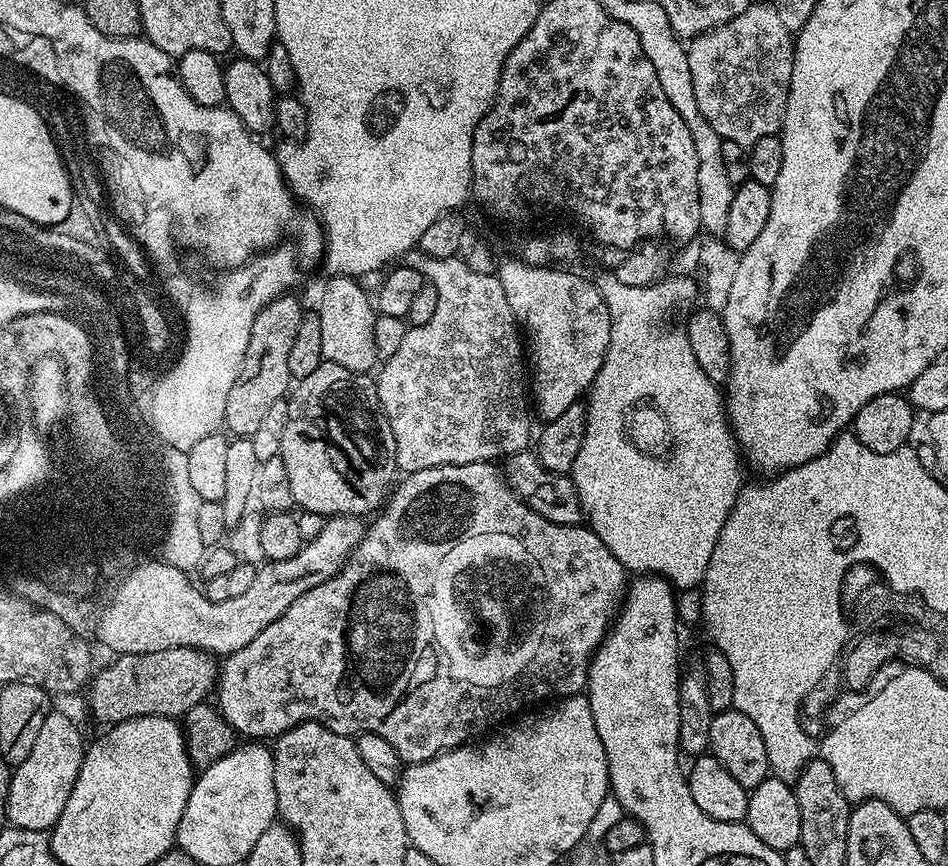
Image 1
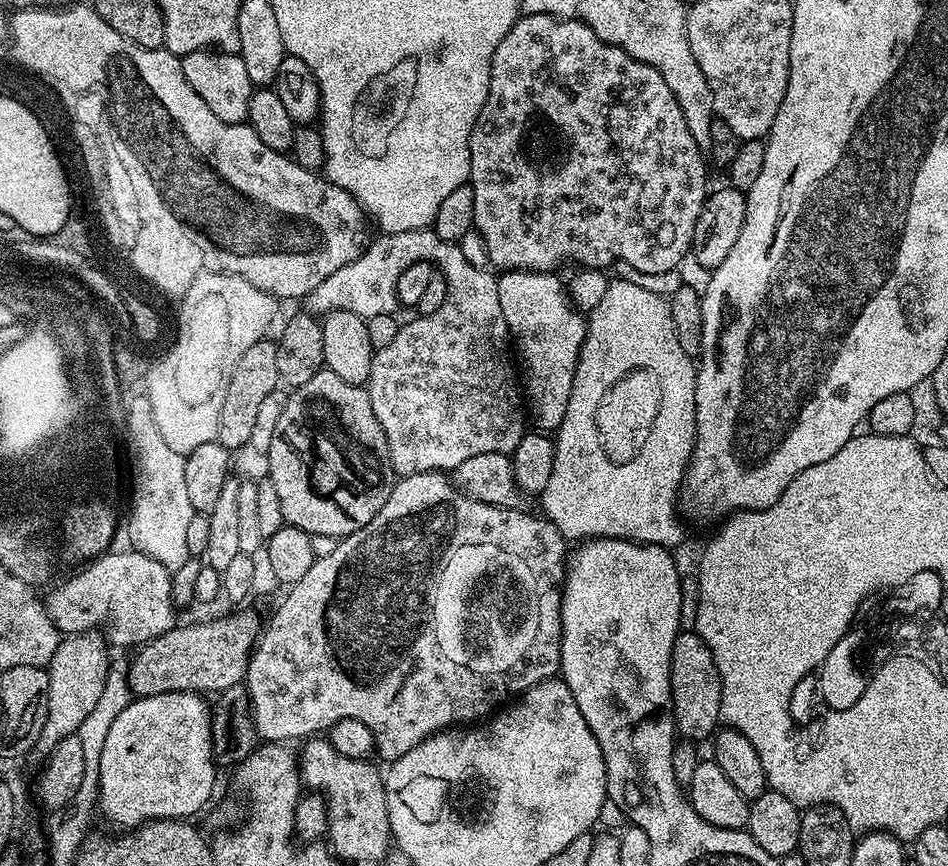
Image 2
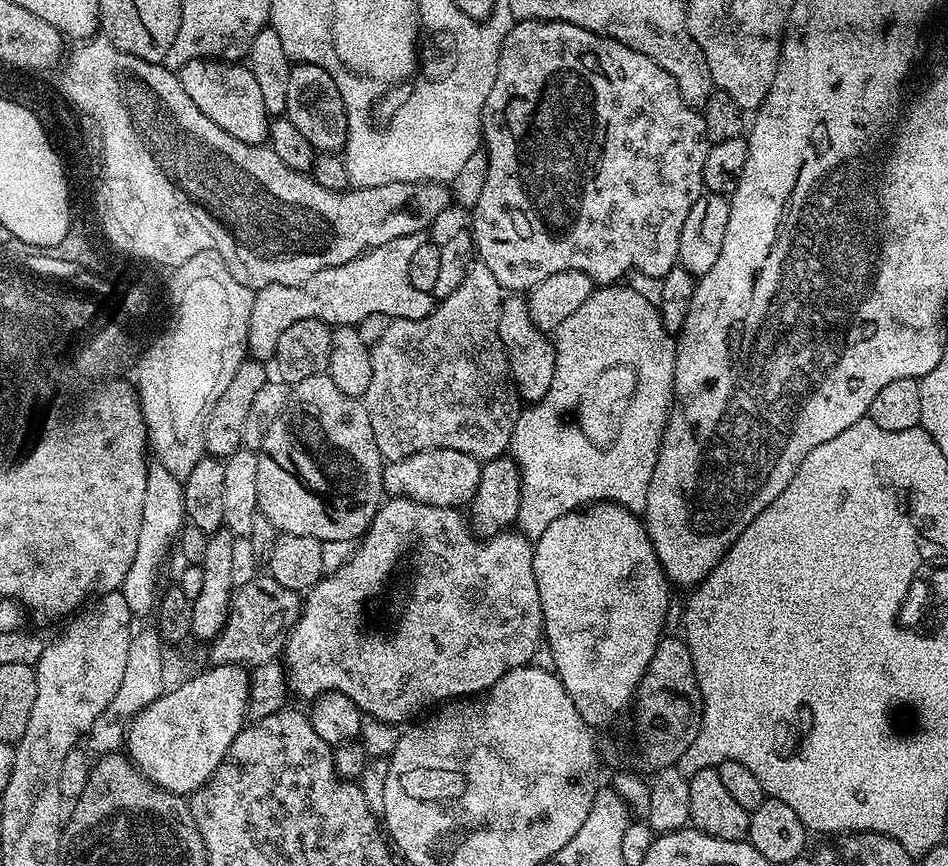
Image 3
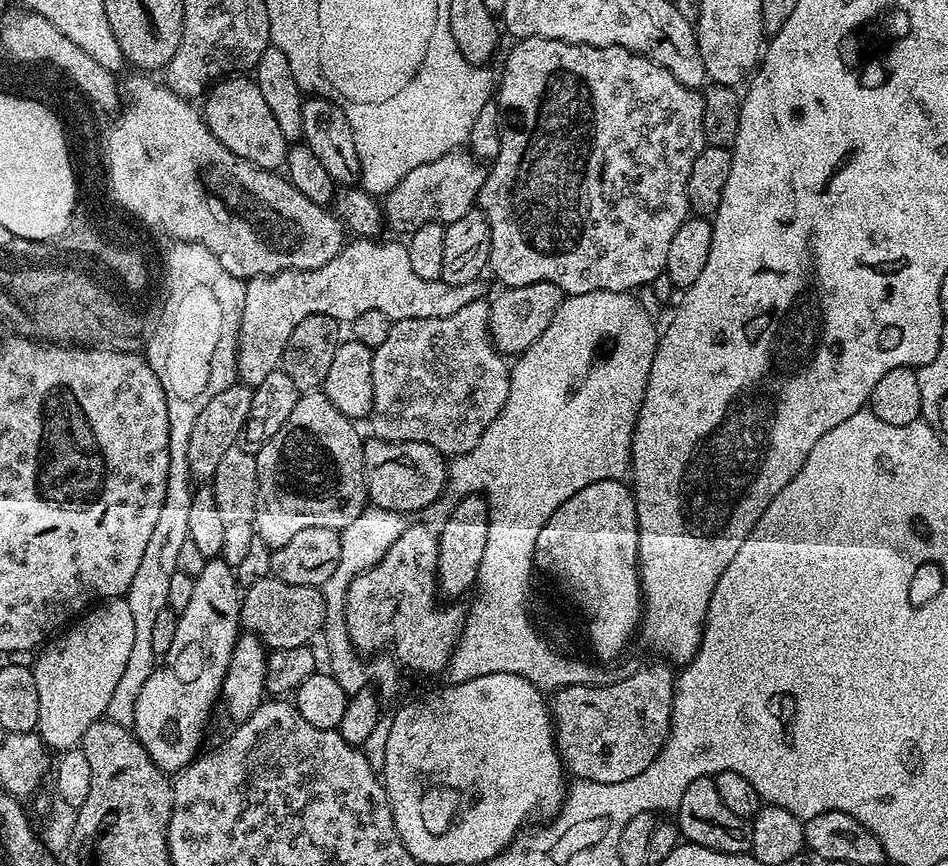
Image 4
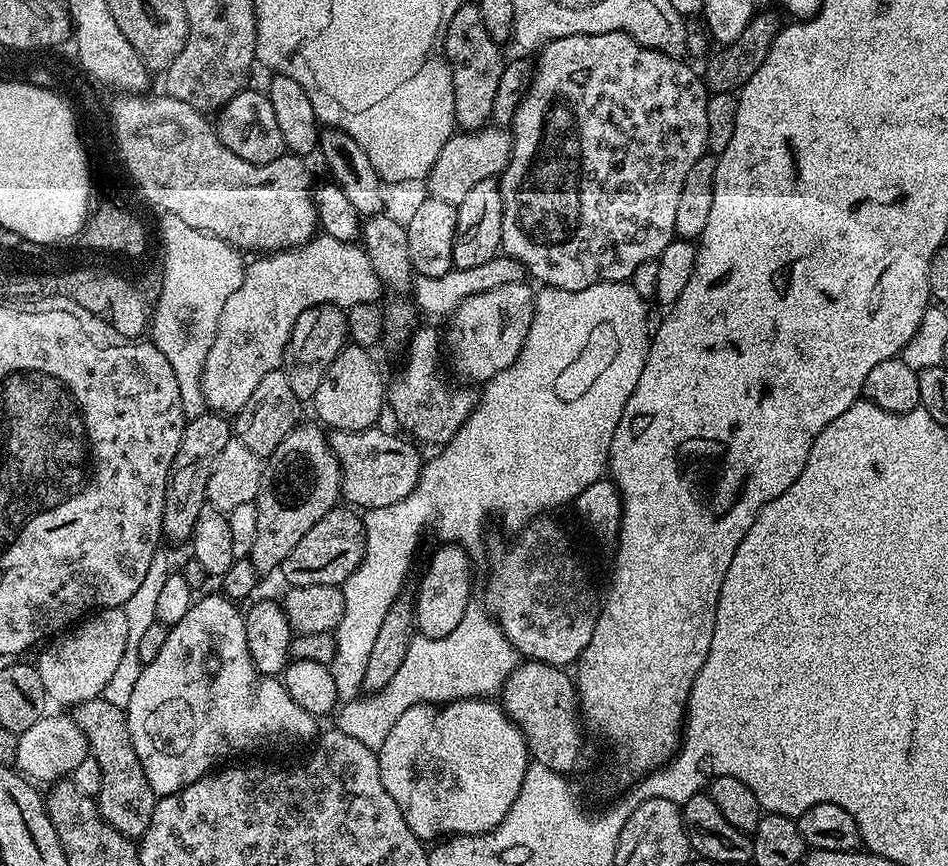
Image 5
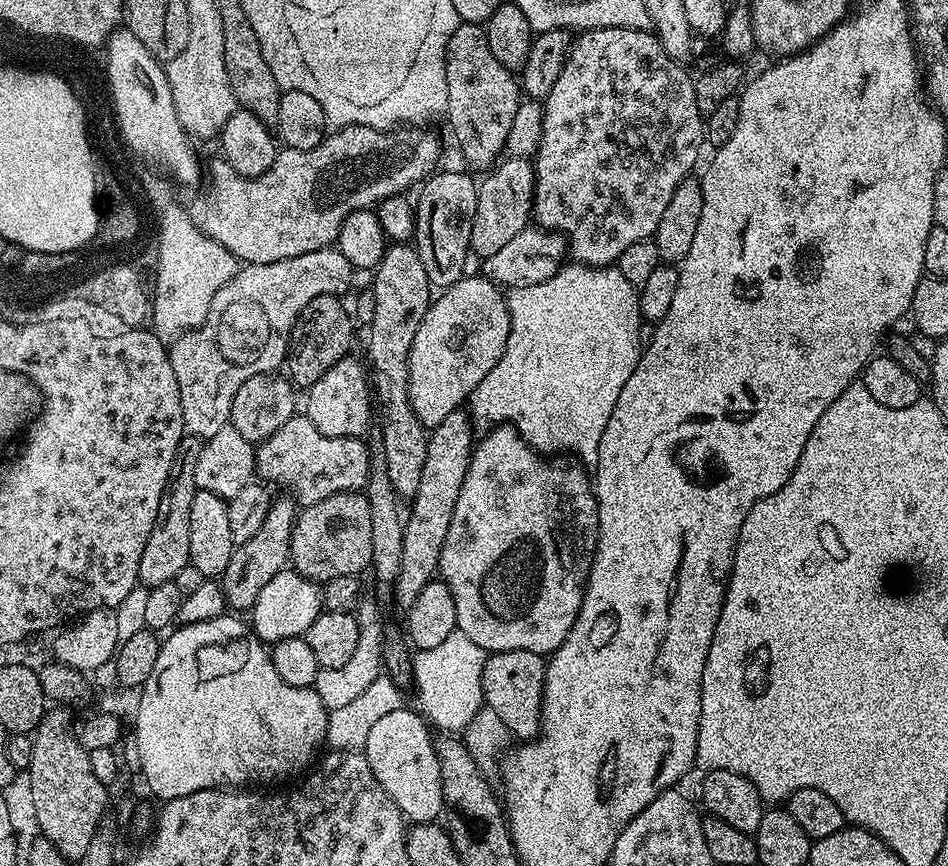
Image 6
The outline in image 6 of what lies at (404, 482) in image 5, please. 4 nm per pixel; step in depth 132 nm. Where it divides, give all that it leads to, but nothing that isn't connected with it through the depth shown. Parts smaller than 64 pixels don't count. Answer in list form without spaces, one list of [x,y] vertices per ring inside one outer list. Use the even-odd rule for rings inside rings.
[[[297,414],[256,448],[256,476],[269,485],[285,484],[289,488],[285,489],[291,493],[297,505],[322,502],[322,498],[330,498],[330,494],[355,492],[368,483],[368,446],[360,438],[330,438],[322,434],[322,430],[318,430],[307,415]]]

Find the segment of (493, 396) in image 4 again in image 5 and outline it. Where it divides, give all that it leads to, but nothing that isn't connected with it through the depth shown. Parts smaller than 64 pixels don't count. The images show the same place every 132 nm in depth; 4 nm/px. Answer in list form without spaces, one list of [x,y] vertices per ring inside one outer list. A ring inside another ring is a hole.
[[[417,327],[406,345],[408,357],[396,377],[391,377],[386,388],[386,400],[390,412],[400,419],[403,431],[417,441],[443,446],[450,443],[467,421],[476,406],[477,393],[468,388],[451,388],[440,373],[440,336],[432,328]],[[408,432],[409,433],[408,433]],[[412,435],[412,436],[411,436]],[[420,439],[420,440],[419,440]]]

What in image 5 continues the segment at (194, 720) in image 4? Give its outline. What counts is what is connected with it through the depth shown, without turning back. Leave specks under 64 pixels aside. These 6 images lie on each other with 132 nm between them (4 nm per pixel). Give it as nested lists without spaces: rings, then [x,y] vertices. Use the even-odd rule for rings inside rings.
[[[223,595],[204,596],[193,603],[190,610],[186,610],[186,618],[182,622],[171,625],[168,630],[168,640],[158,650],[158,658],[154,658],[152,664],[145,664],[138,674],[138,683],[134,685],[134,694],[130,694],[130,702],[127,706],[128,725],[130,726],[130,738],[134,742],[134,750],[138,750],[138,762],[142,762],[146,782],[152,784],[152,789],[157,794],[167,794],[169,792],[180,792],[185,784],[193,784],[201,776],[207,776],[209,771],[217,767],[216,760],[223,756],[228,756],[231,752],[252,752],[256,744],[304,744],[308,739],[311,741],[312,724],[314,717],[302,710],[294,702],[294,698],[288,696],[288,692],[282,687],[281,681],[276,678],[265,678],[261,672],[256,670],[254,662],[248,656],[246,646],[246,626],[242,623],[242,612],[239,607],[234,606],[233,601]]]

